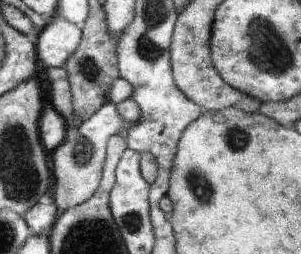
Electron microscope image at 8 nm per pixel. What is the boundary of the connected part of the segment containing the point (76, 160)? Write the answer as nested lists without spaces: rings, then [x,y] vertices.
[[[104,103],[96,114],[92,114],[80,126],[68,126],[64,142],[51,156],[52,189],[50,197],[57,208],[57,216],[62,212],[84,204],[98,190],[105,162],[107,140],[121,130],[130,130],[132,124],[124,122],[114,104]]]

